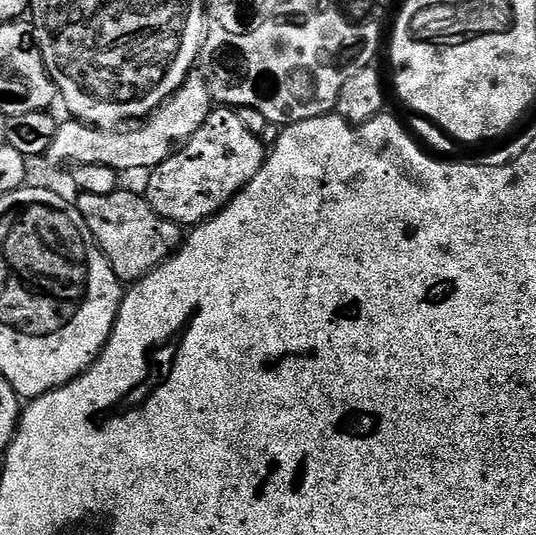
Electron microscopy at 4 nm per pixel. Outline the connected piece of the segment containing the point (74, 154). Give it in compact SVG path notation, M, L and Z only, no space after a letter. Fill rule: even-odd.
M200 71L189 73L188 77L164 100L153 113L149 113L139 123L129 124L127 127L113 127L111 129L97 129L75 119L61 120L56 126L54 143L50 143L46 154L46 161L52 165L66 165L73 167L84 164L97 164L100 167L110 167L121 174L131 169L157 169L166 159L170 159L188 140L206 123L211 115L214 102L205 74Z

